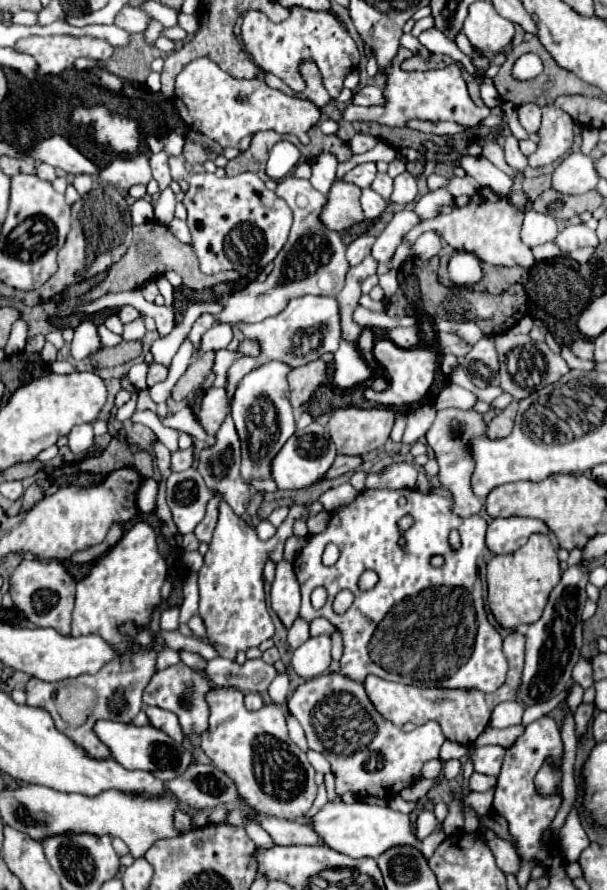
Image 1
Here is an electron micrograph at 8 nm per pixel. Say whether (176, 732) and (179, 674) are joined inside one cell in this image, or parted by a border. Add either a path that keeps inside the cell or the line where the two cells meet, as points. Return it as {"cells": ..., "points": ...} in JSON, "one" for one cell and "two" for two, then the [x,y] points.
{"cells":"two","points":[[143,706],[158,706],[159,708],[174,712],[179,717],[179,722],[182,724],[183,732],[187,738]]}

